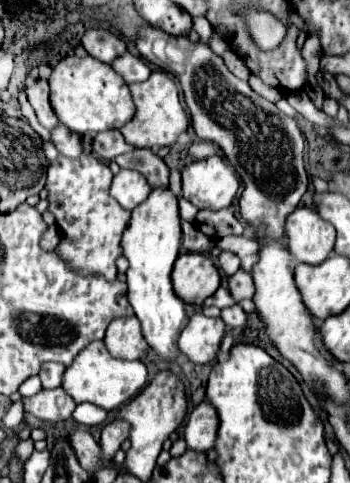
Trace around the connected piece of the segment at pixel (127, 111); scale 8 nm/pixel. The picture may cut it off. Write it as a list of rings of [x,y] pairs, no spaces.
[[[93,56],[63,58],[49,76],[51,106],[63,126],[77,134],[99,134],[111,128],[119,130],[135,116],[133,96],[125,80],[115,70]]]

